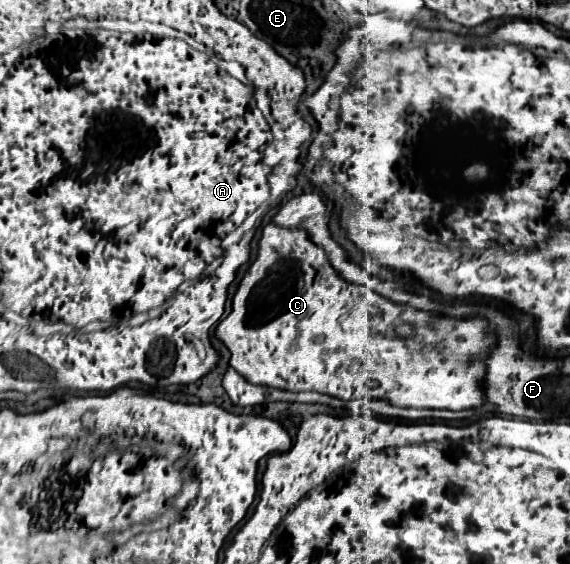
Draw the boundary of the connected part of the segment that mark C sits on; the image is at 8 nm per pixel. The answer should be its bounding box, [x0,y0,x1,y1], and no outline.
[216,224,494,410]

